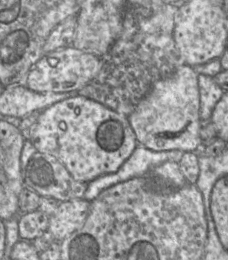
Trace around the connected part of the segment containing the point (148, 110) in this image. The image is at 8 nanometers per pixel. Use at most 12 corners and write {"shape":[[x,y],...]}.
{"shape":[[183,64],[128,117],[153,151],[201,153],[200,92]]}

